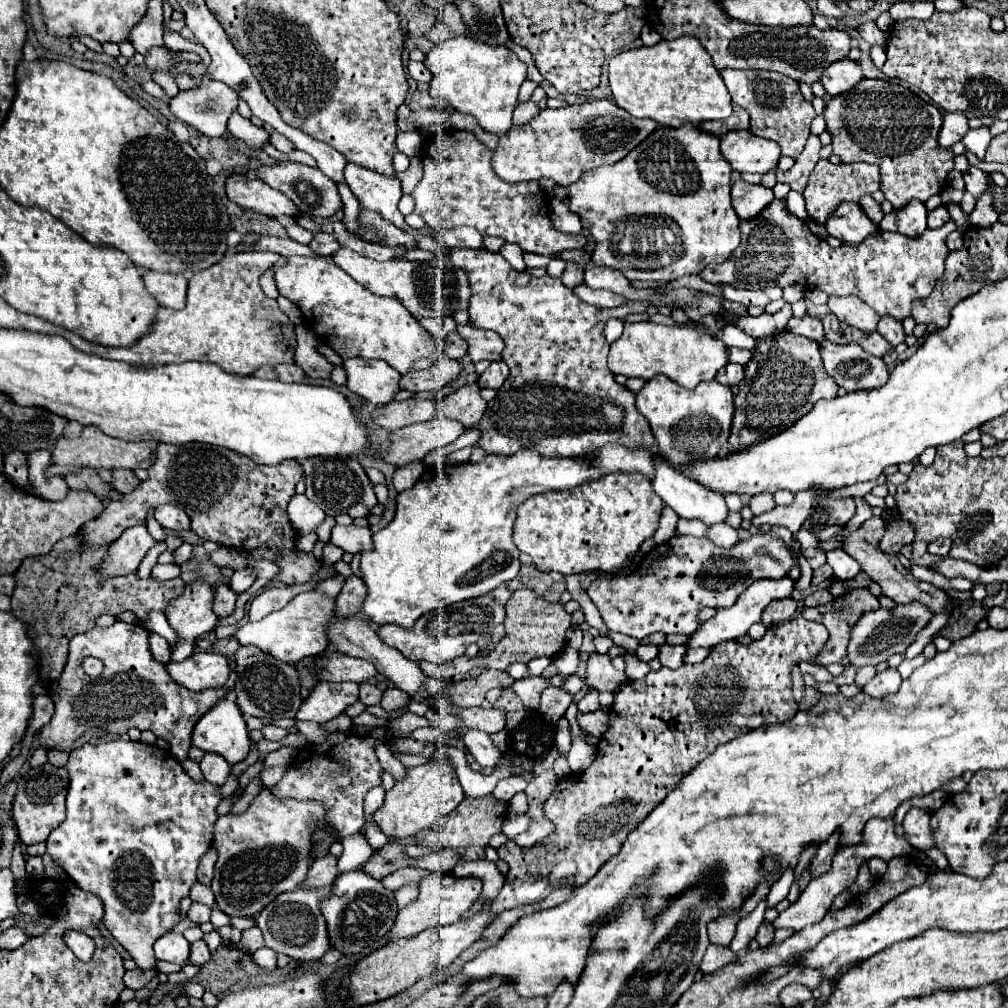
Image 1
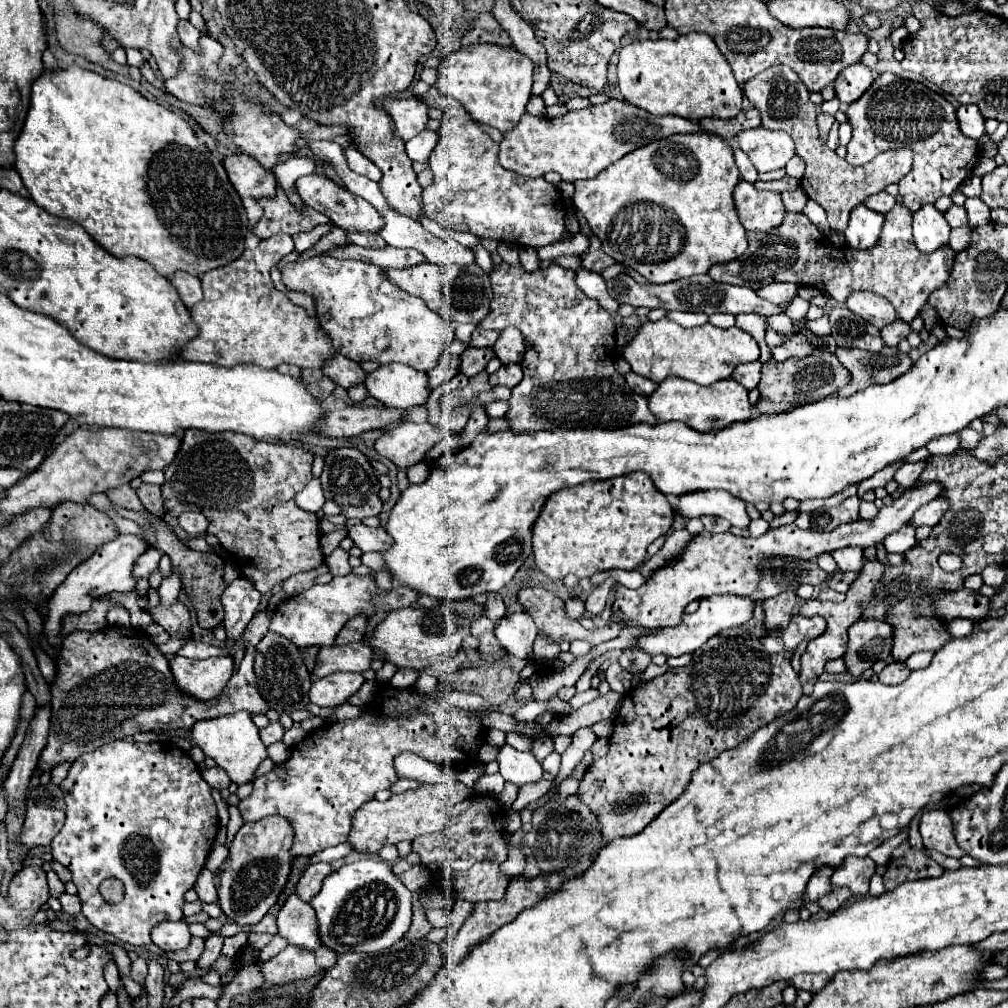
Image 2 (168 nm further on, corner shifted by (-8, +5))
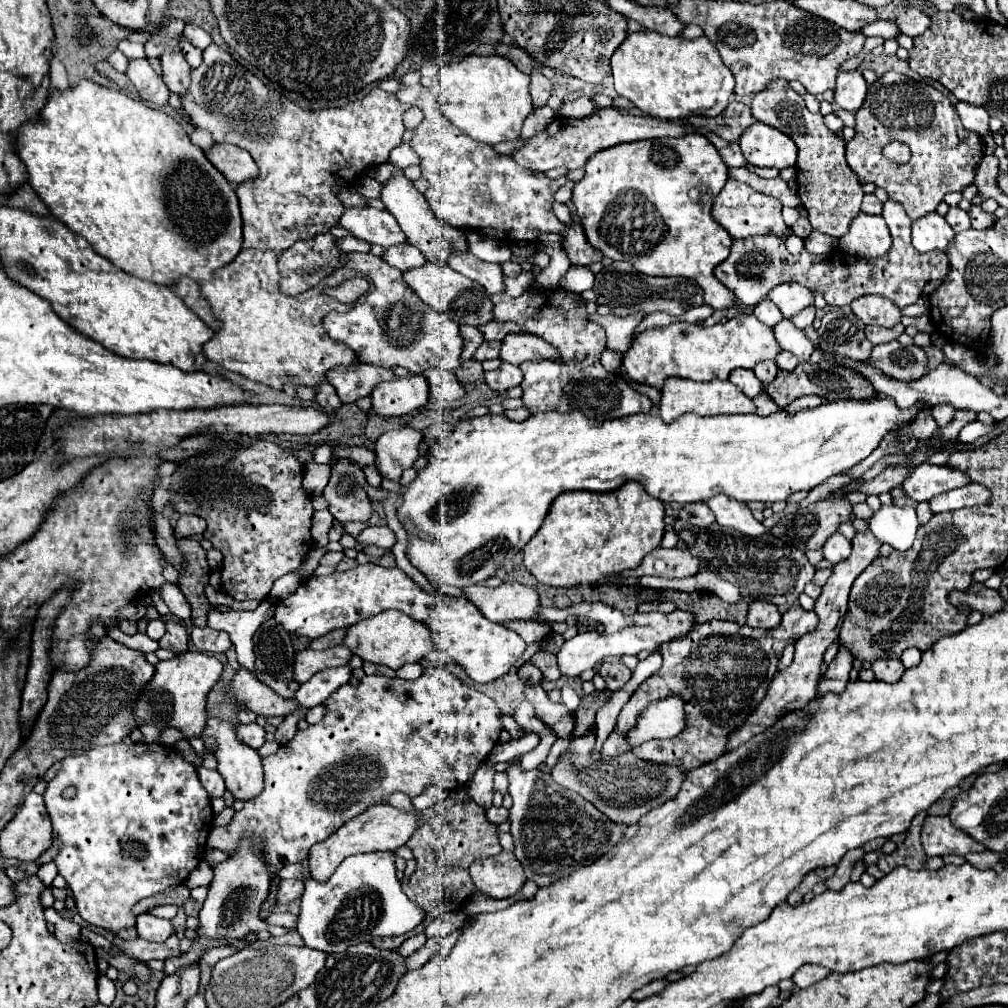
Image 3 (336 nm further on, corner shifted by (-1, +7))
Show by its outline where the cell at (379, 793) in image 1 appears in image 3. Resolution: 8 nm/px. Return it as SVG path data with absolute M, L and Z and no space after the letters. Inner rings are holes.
M394 793L394 795L390 795L388 803L394 805L394 807L398 807L398 809L406 809L406 811L412 811L412 809L414 809L412 799L410 799L408 795L404 795L404 793Z

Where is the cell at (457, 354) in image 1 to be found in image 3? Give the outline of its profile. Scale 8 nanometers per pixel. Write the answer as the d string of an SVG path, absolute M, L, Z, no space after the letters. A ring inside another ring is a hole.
M490 321L488 325L482 325L480 329L484 331L484 339L486 339L486 341L504 339L504 337L510 335L510 333L522 333L522 331L518 329L518 325L514 325L514 323L498 323L498 321Z

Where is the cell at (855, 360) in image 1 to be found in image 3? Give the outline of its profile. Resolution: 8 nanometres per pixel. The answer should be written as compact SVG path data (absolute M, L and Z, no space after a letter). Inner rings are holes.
M890 341L890 343L874 347L870 365L886 373L888 377L894 377L900 381L914 381L924 375L928 357L924 349L916 345L902 347L898 341Z

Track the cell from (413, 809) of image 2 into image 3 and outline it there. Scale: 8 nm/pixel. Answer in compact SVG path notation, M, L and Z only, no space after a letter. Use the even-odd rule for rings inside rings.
M388 803L368 807L366 813L346 821L326 841L320 841L310 849L308 863L310 863L312 879L328 881L330 875L334 873L334 869L350 855L372 853L372 851L392 851L392 849L402 847L412 837L412 833L418 829L418 823L420 823L420 817L416 815L416 811L400 811Z

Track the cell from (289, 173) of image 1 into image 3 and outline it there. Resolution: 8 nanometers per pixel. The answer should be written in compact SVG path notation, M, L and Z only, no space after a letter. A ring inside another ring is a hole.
M374 207L346 209L340 219L340 227L352 231L352 235L358 239L382 247L394 247L406 243L406 235L402 233L402 229L398 229L398 221L394 221L394 215Z

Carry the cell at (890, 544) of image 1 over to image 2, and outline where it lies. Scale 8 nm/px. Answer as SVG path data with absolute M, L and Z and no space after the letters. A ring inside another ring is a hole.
M935 499L935 501L931 501L931 503L927 503L927 505L923 505L915 515L913 515L913 519L907 523L909 527L933 527L933 525L937 525L939 523L939 519L943 517L943 513L945 513L945 509L947 509L949 505L943 501L943 499Z

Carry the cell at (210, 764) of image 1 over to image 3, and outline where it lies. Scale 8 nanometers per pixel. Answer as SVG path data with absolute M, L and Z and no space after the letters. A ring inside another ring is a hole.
M200 767L198 769L198 775L200 775L200 781L204 785L204 789L208 791L208 795L214 799L214 797L222 797L226 787L224 787L224 779L218 771L210 771L206 767Z

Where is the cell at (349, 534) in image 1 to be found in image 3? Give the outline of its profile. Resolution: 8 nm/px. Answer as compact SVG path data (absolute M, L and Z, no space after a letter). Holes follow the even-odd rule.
M366 527L360 537L358 537L358 543L360 545L366 545L366 543L374 543L382 549L392 549L394 543L396 543L396 535L390 527Z

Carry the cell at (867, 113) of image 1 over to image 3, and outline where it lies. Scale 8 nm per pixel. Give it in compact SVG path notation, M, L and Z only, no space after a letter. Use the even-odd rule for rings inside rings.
M894 71L886 73L878 83L868 87L866 101L864 101L862 109L856 111L856 137L852 141L848 141L848 145L846 145L846 161L848 161L850 169L858 175L858 181L862 185L874 183L876 187L882 187L892 201L896 201L904 207L906 215L912 221L924 217L926 213L936 211L936 207L940 205L940 201L946 193L964 191L966 187L974 185L974 169L978 167L982 157L984 157L982 139L978 137L978 133L966 131L962 127L954 105L950 103L950 99L944 93L940 93L926 81L910 79L910 77L894 73ZM892 141L900 141L910 147L910 151L912 151L910 163L896 165L882 155L882 147Z

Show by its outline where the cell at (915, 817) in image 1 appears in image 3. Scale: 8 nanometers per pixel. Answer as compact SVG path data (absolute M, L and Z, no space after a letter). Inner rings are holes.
M926 817L922 827L922 847L926 855L966 855L970 851L986 851L982 843L954 827L948 817Z

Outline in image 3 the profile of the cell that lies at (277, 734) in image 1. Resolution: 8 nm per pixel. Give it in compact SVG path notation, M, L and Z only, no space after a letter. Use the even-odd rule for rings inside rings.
M248 723L248 725L238 725L236 729L238 733L238 739L244 743L244 745L250 745L252 749L260 749L264 745L264 729L258 725L258 723Z

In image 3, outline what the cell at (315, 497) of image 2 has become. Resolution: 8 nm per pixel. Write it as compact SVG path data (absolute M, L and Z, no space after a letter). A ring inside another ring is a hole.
M308 463L304 465L304 489L310 495L322 495L326 481L330 479L330 465Z

